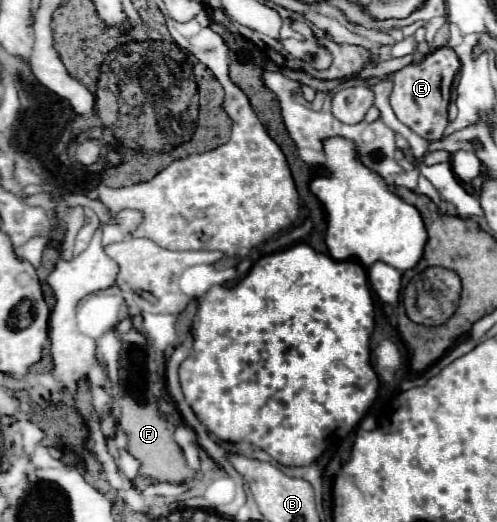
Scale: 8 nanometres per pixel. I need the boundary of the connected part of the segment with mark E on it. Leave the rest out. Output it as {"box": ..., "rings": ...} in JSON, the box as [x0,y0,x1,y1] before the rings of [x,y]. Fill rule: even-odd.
{"box":[390,47,462,141],"rings":[[[440,47],[428,53],[420,63],[410,63],[394,73],[394,91],[390,93],[390,105],[396,117],[426,141],[442,141],[448,127],[450,91],[456,73],[462,69],[462,61],[452,47]]]}

